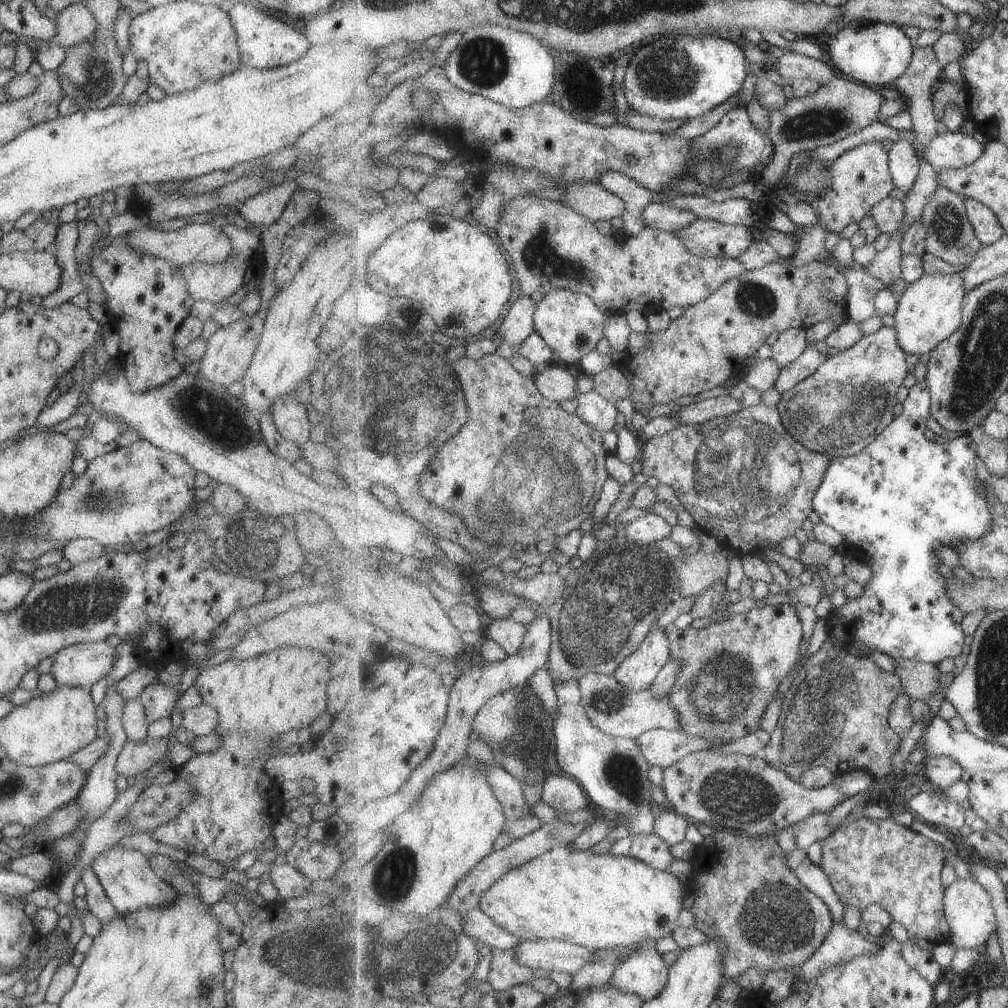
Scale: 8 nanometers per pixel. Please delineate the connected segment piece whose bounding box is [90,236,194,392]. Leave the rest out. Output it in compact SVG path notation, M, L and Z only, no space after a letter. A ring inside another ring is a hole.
M116 237L112 243L104 247L98 256L94 256L91 260L91 270L90 272L102 283L104 292L106 292L106 312L110 312L110 316L114 316L114 328L117 328L117 332L120 335L120 350L124 351L124 364L125 366L125 375L127 376L129 385L134 392L140 392L148 390L152 387L160 386L173 378L176 378L183 370L184 366L180 365L176 359L174 359L174 349L175 346L175 334L179 329L181 322L190 314L190 308L194 299L192 295L188 292L187 282L183 278L183 274L178 263L174 261L169 261L166 259L161 259L149 254L141 253L137 251L134 247L131 247L127 240L124 237Z

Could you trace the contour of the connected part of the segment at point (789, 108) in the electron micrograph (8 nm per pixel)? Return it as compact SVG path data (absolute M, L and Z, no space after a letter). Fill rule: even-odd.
M839 73L830 84L822 86L818 92L790 99L783 109L770 112L770 136L774 138L776 150L773 162L758 175L757 180L772 186L780 184L796 154L827 144L836 144L846 136L860 132L866 126L880 121L884 102L886 100L882 92L842 73Z

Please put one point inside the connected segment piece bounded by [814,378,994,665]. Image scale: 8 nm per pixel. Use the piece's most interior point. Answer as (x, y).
(905, 497)

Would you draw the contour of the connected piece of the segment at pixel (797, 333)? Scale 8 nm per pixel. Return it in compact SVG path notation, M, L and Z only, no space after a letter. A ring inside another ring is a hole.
M791 328L779 335L772 346L773 356L783 368L797 361L810 347L807 329Z

